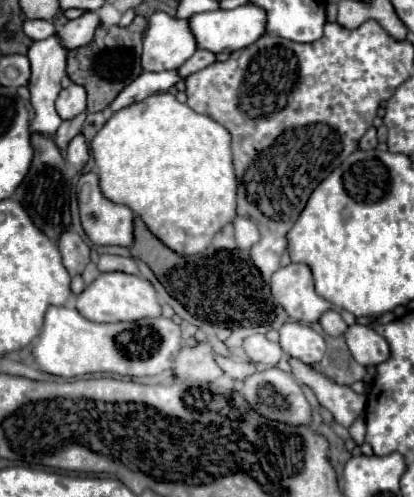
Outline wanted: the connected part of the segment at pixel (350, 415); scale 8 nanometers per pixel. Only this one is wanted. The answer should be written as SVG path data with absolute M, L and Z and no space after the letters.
M289 357L289 365L291 365L293 377L315 393L317 401L333 413L339 425L349 427L359 415L363 415L365 405L367 405L367 395L355 393L349 385L335 383L333 379L311 369L309 365L301 363L295 357Z

